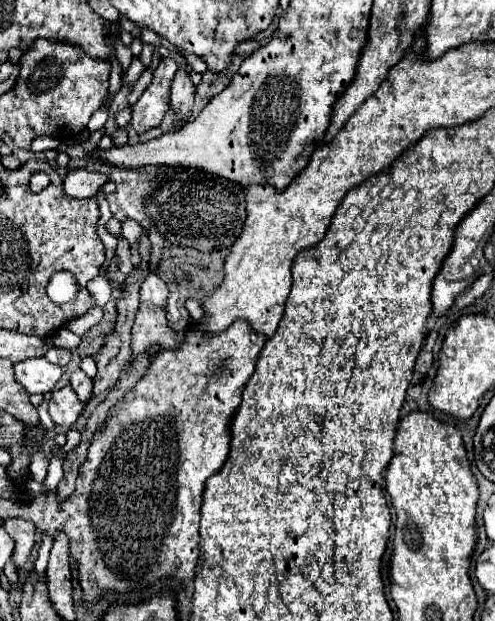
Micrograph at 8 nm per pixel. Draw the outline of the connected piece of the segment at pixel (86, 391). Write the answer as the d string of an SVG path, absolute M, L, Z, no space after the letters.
M74 371L70 377L70 385L80 397L80 401L88 403L88 399L92 397L92 379L84 371Z

